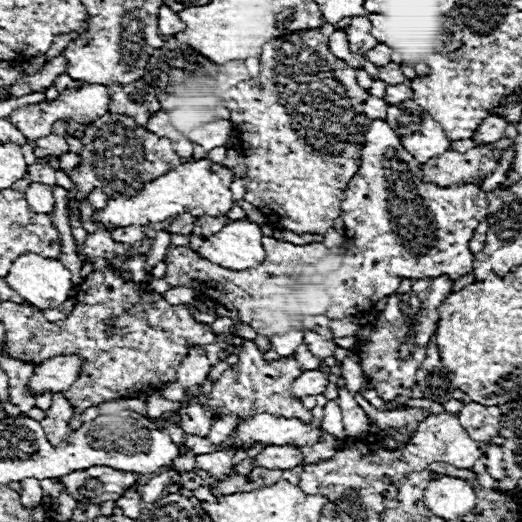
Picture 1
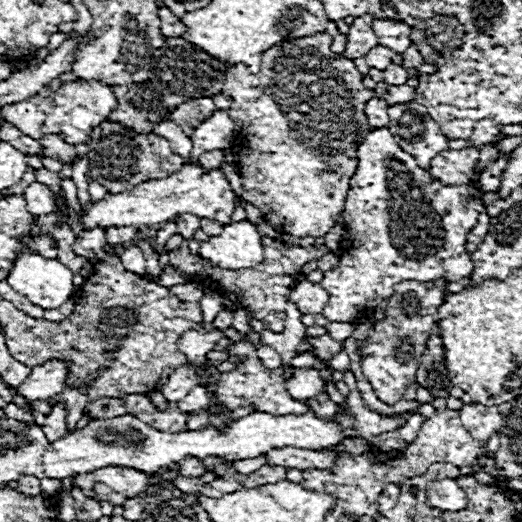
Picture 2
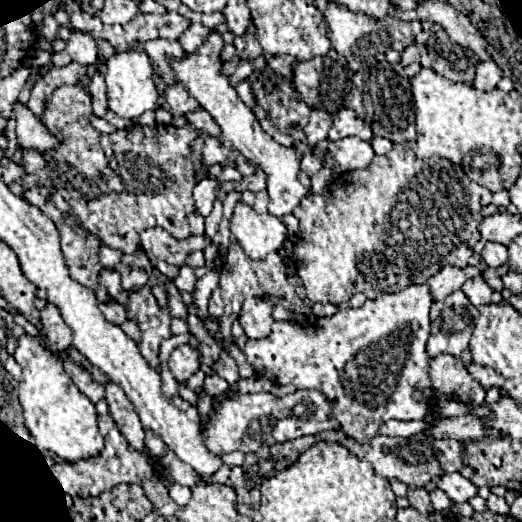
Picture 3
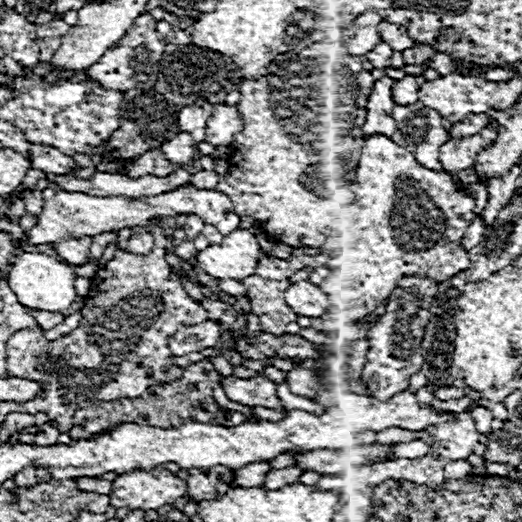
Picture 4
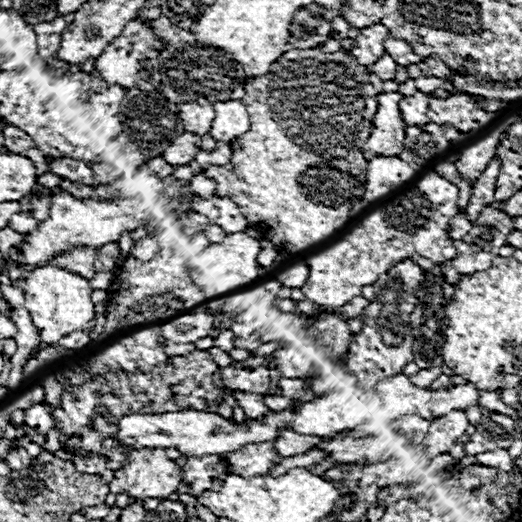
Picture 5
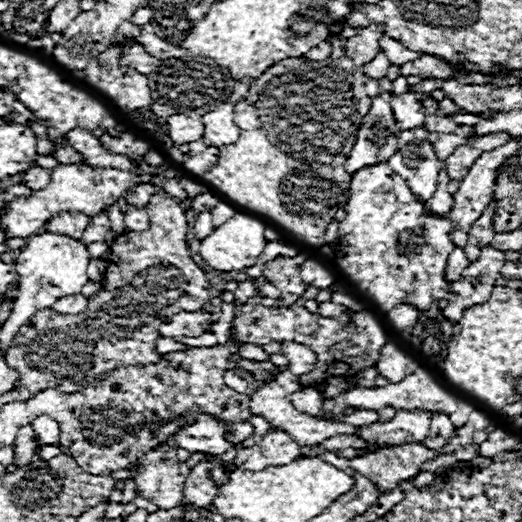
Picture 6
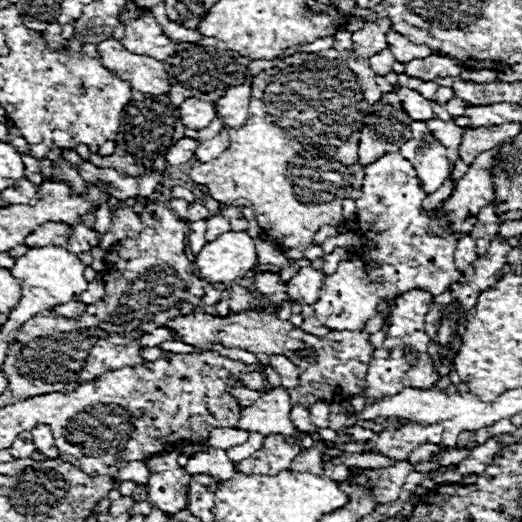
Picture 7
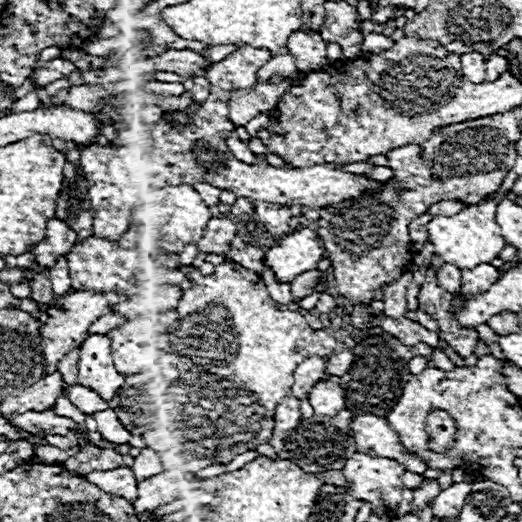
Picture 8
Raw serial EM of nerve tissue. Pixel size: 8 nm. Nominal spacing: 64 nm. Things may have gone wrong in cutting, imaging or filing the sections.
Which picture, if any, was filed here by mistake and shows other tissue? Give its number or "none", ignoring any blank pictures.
none

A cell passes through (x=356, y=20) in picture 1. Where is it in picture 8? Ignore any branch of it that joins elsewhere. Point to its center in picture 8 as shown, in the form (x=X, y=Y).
(x=159, y=489)

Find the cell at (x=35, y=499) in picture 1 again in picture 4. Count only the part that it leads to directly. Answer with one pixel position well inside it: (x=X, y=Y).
(x=27, y=478)

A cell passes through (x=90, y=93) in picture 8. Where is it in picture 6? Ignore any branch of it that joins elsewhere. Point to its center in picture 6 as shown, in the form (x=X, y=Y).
(x=408, y=428)

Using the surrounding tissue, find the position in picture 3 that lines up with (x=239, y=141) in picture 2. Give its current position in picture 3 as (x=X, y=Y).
(x=351, y=178)

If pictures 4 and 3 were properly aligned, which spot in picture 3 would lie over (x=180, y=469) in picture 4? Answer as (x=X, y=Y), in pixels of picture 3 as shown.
(x=46, y=301)

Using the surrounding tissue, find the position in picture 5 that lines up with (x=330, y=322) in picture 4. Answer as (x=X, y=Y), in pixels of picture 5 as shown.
(x=310, y=293)

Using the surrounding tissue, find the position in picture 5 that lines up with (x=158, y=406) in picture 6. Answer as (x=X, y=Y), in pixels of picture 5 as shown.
(x=152, y=404)

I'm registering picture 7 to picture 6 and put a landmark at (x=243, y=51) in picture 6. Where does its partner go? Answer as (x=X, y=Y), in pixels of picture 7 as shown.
(x=253, y=37)

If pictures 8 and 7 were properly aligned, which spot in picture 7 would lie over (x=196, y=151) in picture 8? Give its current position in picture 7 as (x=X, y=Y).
(x=323, y=365)

